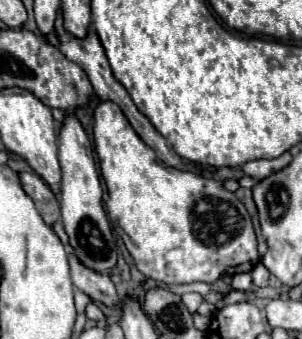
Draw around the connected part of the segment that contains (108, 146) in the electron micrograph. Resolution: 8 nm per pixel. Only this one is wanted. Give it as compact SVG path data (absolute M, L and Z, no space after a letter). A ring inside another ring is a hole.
M112 101L98 103L94 109L94 145L100 159L100 171L106 181L108 201L106 211L114 227L120 227L130 239L128 253L132 255L136 267L144 273L146 279L158 283L216 283L226 275L248 273L252 271L260 257L256 249L256 233L250 221L246 207L226 191L220 181L202 177L200 173L180 171L168 167L138 135L132 131L132 125Z

